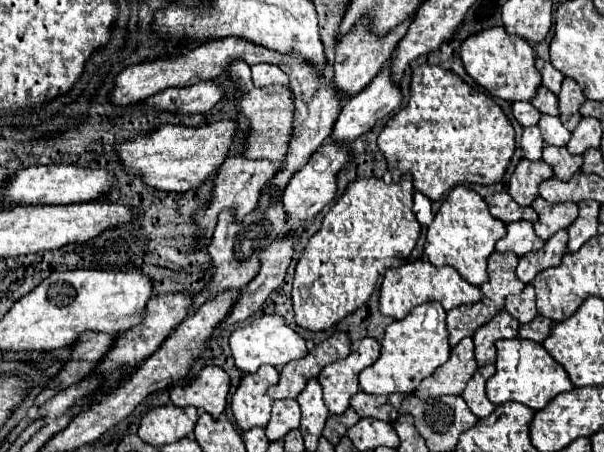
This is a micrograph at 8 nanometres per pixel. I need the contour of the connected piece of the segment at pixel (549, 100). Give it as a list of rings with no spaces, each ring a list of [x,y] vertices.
[[[545,86],[539,88],[537,96],[531,100],[531,104],[541,112],[541,114],[551,114],[551,116],[559,116],[559,104],[557,104],[557,96],[553,92],[549,92]]]

